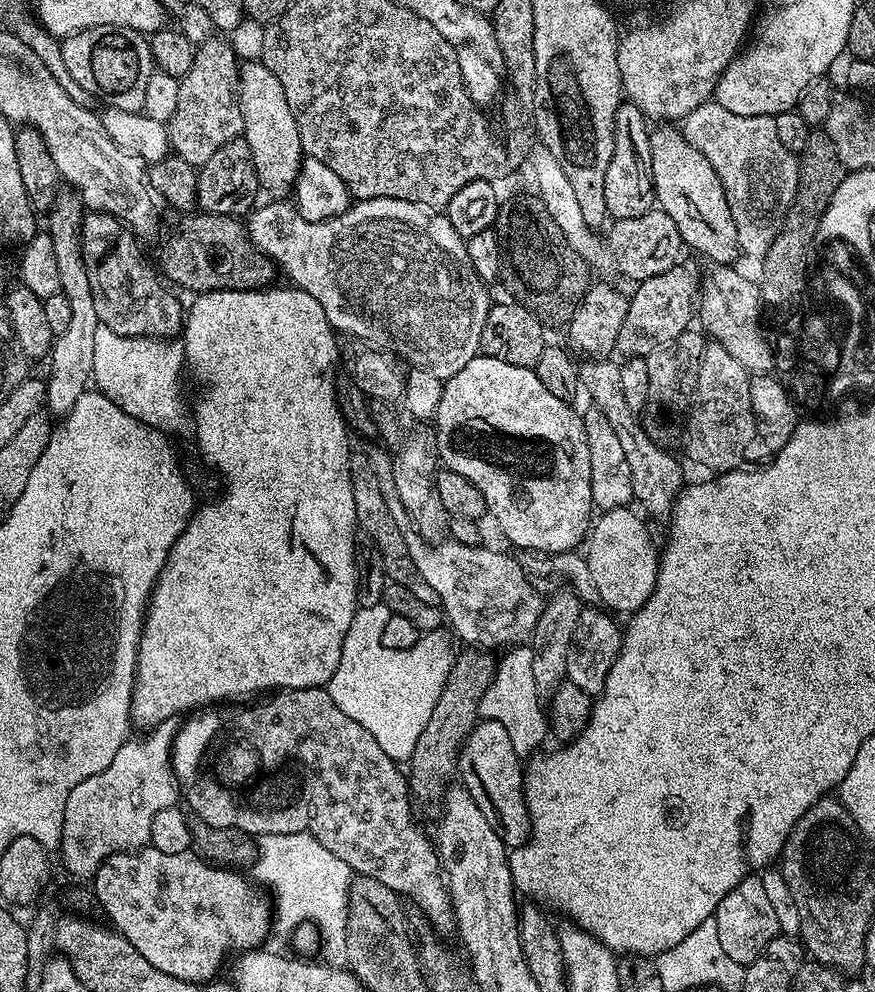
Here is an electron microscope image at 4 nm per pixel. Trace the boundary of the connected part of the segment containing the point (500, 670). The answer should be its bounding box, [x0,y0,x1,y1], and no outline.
[479,646,550,758]

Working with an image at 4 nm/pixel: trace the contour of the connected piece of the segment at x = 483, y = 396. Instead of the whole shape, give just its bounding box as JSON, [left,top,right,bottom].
[434,354,594,554]

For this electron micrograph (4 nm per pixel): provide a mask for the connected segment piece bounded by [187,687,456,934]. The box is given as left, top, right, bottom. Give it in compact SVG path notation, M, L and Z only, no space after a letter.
M327 687L286 688L273 691L269 696L272 696L269 700L264 700L261 704L254 705L249 712L244 712L240 716L240 728L249 736L247 739L260 758L262 771L259 773L258 779L247 790L225 787L216 778L210 778L210 780L193 779L187 785L189 786L188 804L192 807L193 812L191 815L197 820L206 822L206 826L233 828L253 838L273 836L274 834L308 832L314 838L318 838L318 842L322 842L322 846L326 846L326 850L330 850L330 854L342 858L342 862L346 862L346 866L352 869L353 873L369 876L370 878L378 878L378 882L390 886L390 890L394 890L397 896L405 901L413 900L420 907L421 914L428 916L429 922L437 928L433 928L437 933L445 934L444 932L448 931L451 933L456 927L456 918L452 914L452 898L448 895L446 877L442 871L442 860L438 855L437 849L436 852L432 849L432 844L428 841L427 834L416 825L416 820L412 817L414 797L408 786L408 776L405 773L400 773L401 765L392 760L390 754L386 754L386 750L382 750L382 746L378 746L378 742L374 742L374 736L370 734L370 730L362 730L362 726L358 726L358 722L354 722L354 718L346 718L346 714L342 714L342 710L338 710L338 706L334 706L334 698L330 698Z

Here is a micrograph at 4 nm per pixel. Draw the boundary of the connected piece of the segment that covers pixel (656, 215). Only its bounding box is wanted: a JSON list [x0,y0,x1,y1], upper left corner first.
[606,210,682,282]

